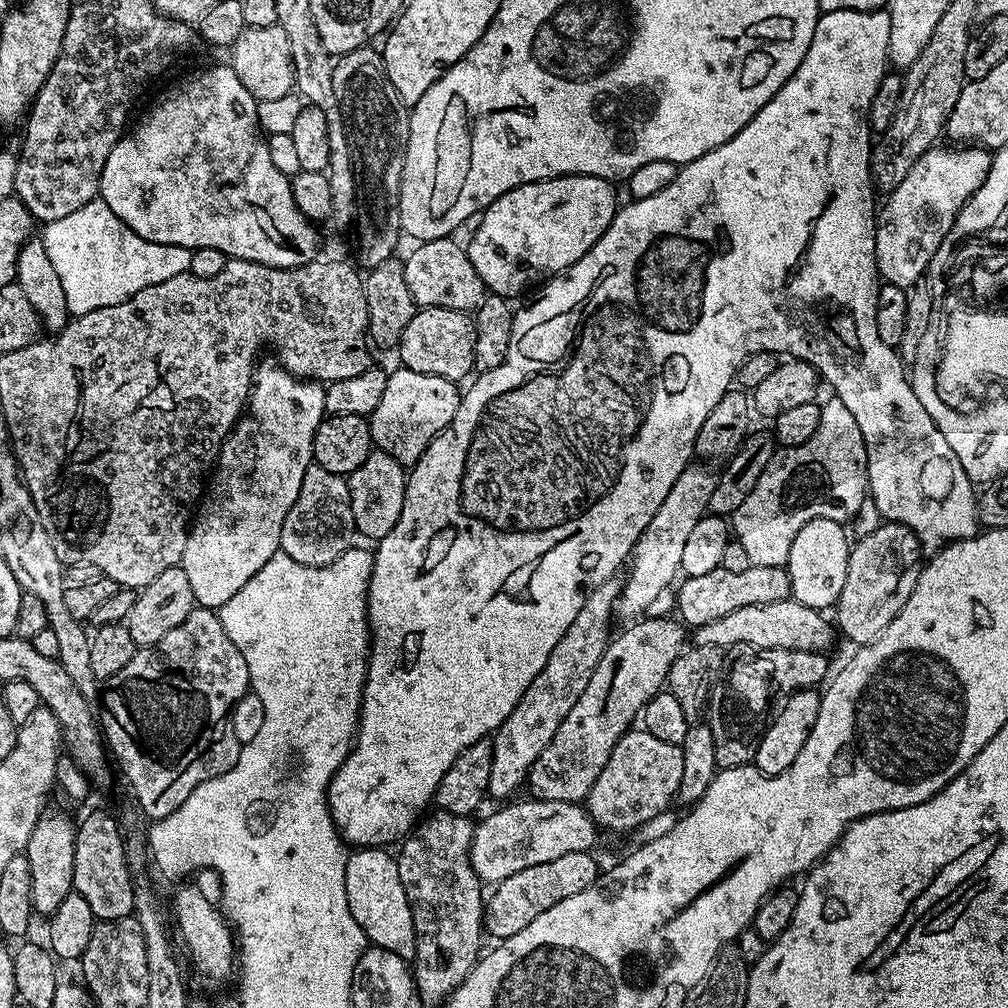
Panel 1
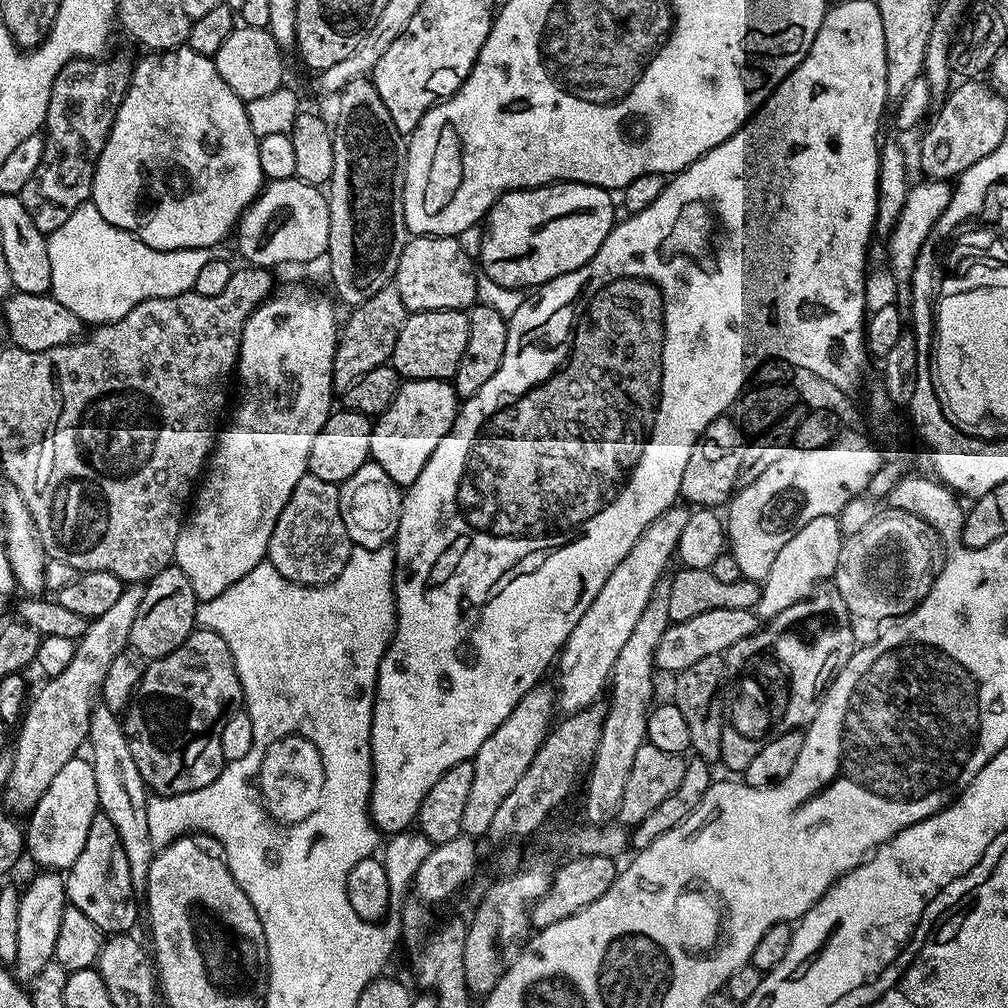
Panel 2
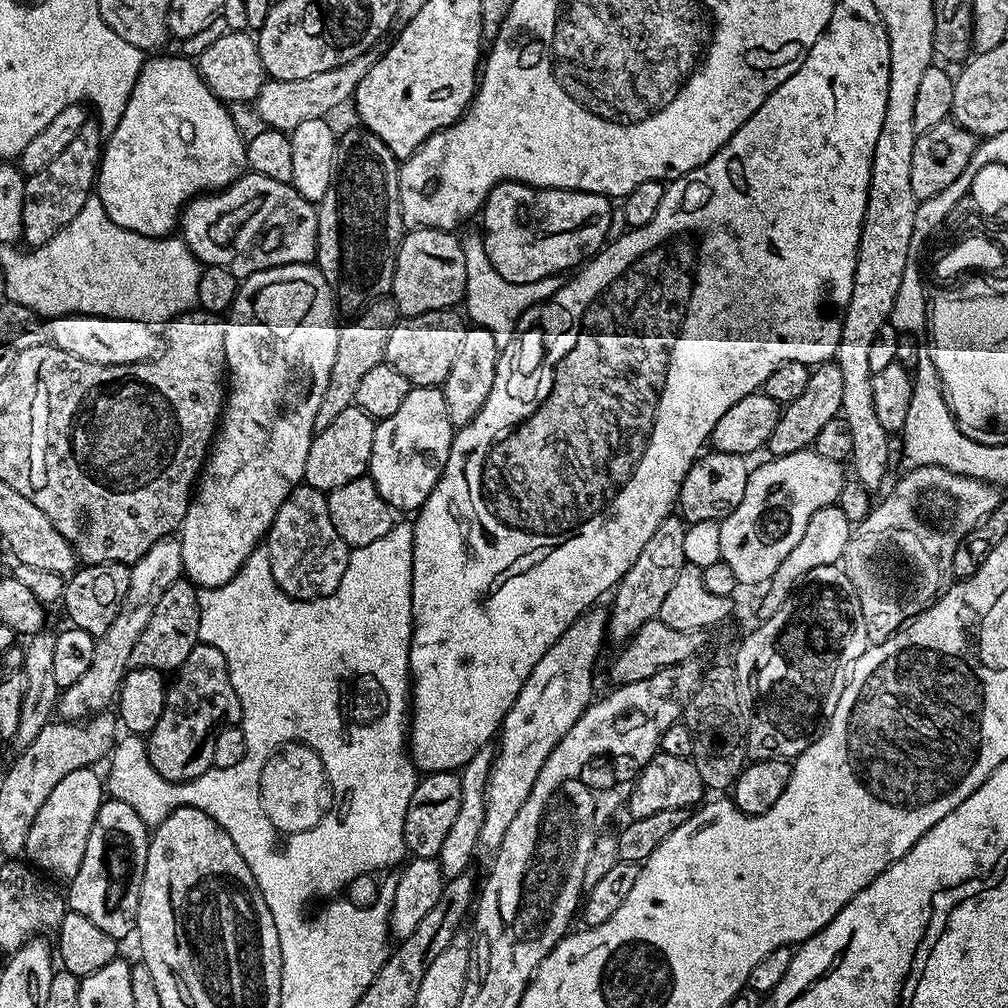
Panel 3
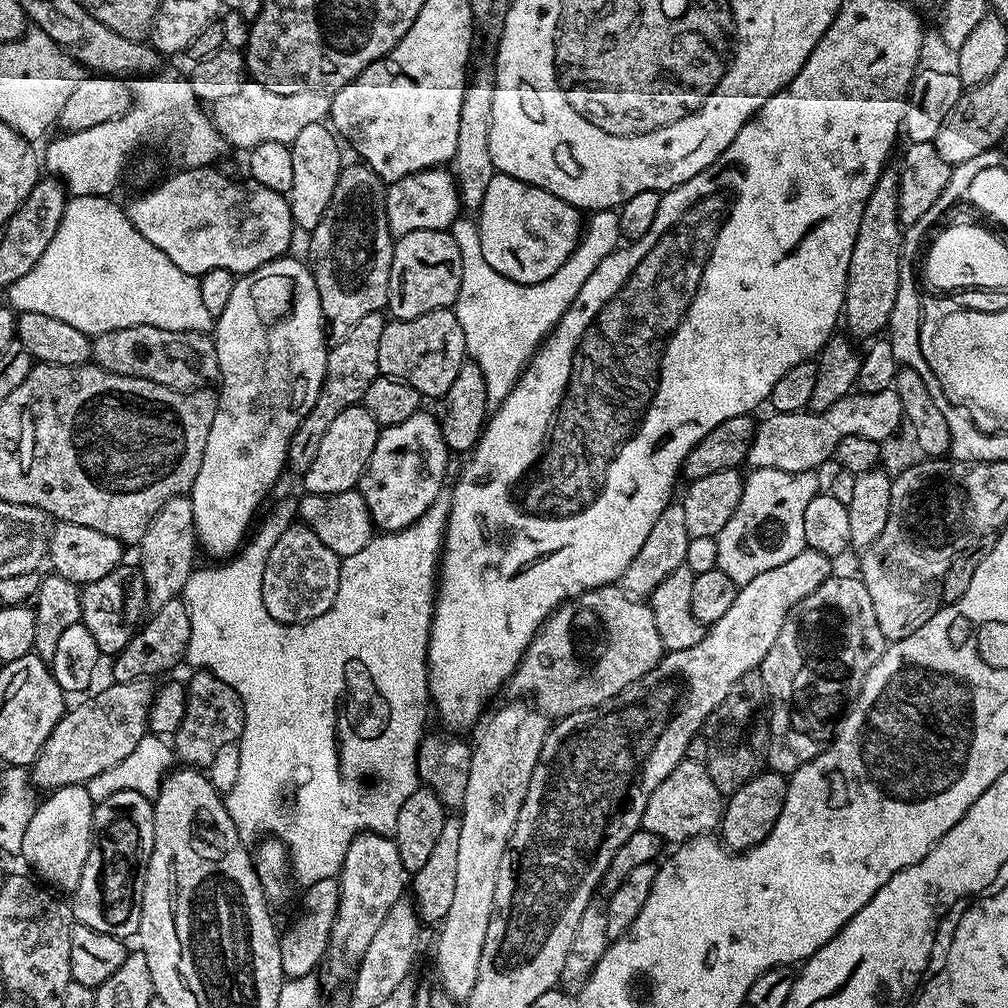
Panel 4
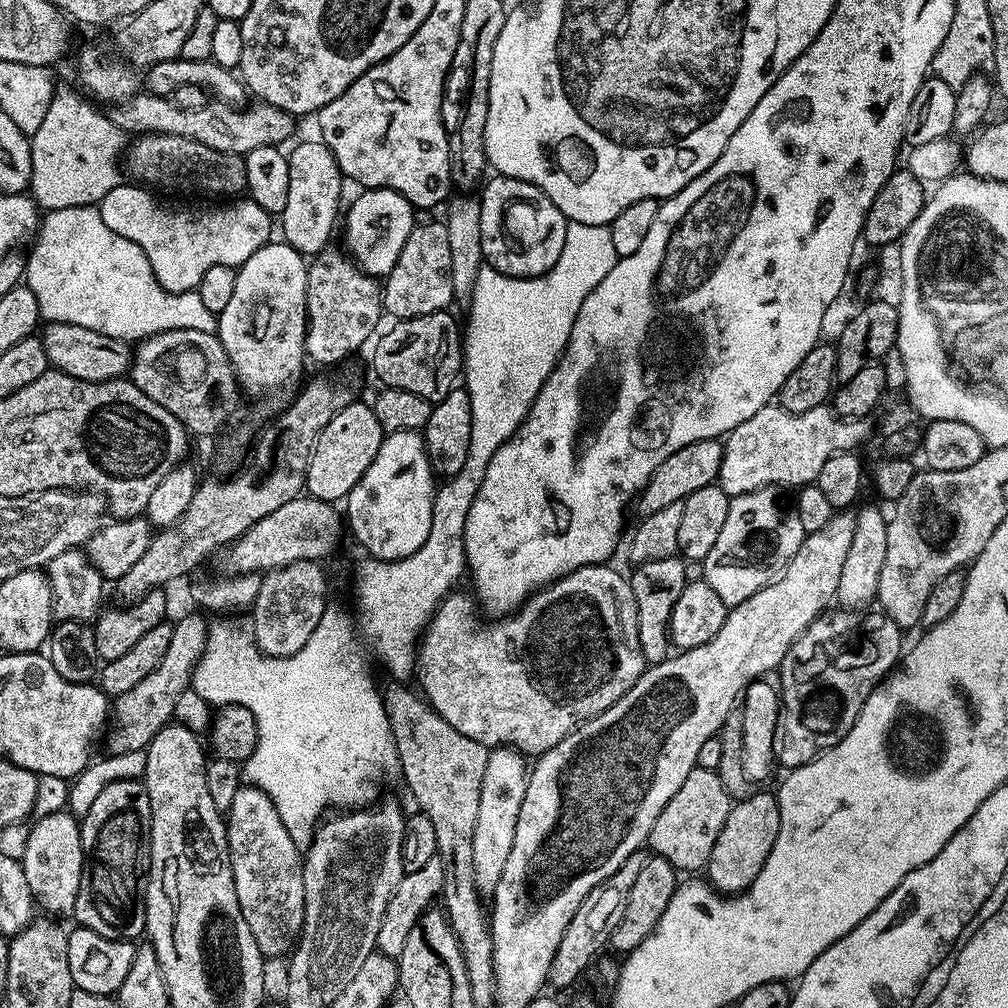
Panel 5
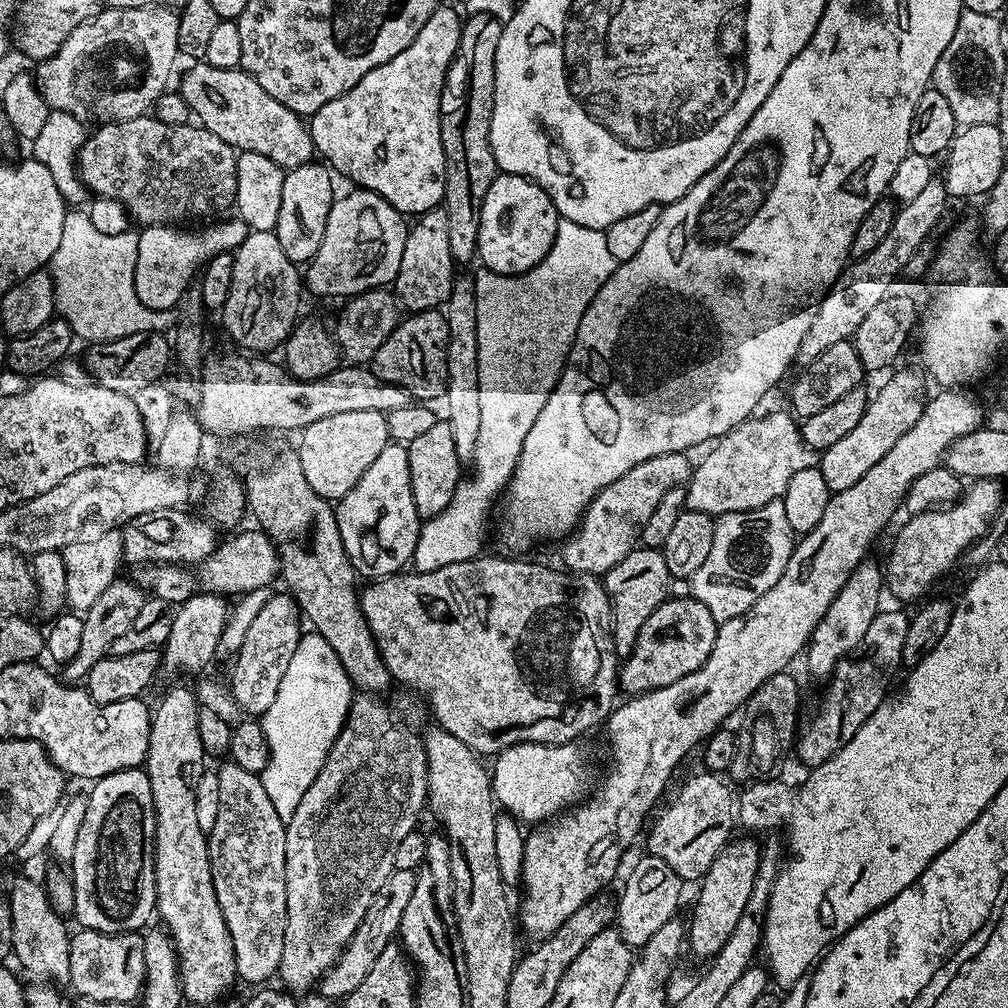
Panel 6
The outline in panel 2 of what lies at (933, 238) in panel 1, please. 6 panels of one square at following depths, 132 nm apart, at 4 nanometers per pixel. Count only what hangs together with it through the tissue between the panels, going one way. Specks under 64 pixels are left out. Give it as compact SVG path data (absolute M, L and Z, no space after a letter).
M925 179L923 183L913 183L909 187L906 206L902 206L902 210L896 219L896 225L892 228L892 234L886 240L887 267L892 267L893 278L898 283L904 284L904 288L898 289L896 297L894 297L896 307L901 310L911 309L912 289L908 285L911 285L912 282L916 259L926 242L926 238L934 230L938 218L942 218L946 206L950 206L950 198L952 197L953 185L951 183L929 179Z

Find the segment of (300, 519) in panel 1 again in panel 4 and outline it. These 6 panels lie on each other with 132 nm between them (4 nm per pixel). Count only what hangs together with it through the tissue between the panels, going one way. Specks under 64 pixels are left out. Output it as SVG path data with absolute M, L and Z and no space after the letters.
M303 522L289 523L284 529L282 538L274 542L274 550L268 552L262 574L262 602L270 614L283 624L305 624L330 610L334 598L338 594L338 582L340 581L340 566L342 557L334 554L318 534L314 534Z

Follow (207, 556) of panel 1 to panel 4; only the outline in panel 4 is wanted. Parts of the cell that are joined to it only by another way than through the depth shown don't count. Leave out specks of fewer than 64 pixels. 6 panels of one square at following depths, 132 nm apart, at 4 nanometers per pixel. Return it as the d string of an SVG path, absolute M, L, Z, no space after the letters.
M288 259L271 260L269 264L263 264L261 268L256 268L253 272L243 273L237 279L234 294L230 294L230 303L226 305L226 310L222 310L222 314L215 317L214 320L214 339L216 341L216 353L218 354L218 370L220 371L216 413L214 414L214 423L210 425L210 435L206 438L206 450L202 453L202 470L198 470L198 478L194 478L190 499L194 510L194 526L196 527L199 547L203 551L205 548L212 556L224 556L220 558L231 557L245 543L246 533L244 534L244 531L248 527L251 529L254 524L252 515L259 510L264 495L279 482L280 475L286 472L288 447L292 441L292 436L298 430L300 423L306 418L306 414L310 414L314 402L318 402L318 394L322 390L322 382L326 374L330 344L329 341L324 341L326 321L318 298L316 279L312 277L311 267L303 259L300 259L301 261Z

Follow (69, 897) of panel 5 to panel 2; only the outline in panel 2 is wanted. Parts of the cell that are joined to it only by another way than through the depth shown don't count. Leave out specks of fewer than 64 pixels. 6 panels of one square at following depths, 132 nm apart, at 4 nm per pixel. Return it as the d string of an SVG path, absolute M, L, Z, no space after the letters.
M77 756L66 762L62 769L58 770L57 777L54 778L46 790L46 794L31 809L30 822L27 821L25 829L25 847L27 855L46 870L67 870L77 860L86 844L86 836L90 830L90 823L99 813L99 804L97 802L97 787L92 763L89 759Z

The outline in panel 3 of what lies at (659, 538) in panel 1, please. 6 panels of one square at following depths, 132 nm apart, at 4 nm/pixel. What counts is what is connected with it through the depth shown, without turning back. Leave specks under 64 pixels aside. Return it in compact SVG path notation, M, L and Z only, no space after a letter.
M600 606L579 616L564 631L562 638L558 638L558 642L554 642L554 646L542 654L538 666L530 670L530 678L526 678L518 698L514 698L514 706L510 706L504 723L500 725L488 788L484 791L486 818L482 822L480 835L484 848L495 850L500 847L510 822L514 822L518 810L522 810L546 758L550 758L554 746L562 742L566 730L570 730L570 726L582 718L592 703L592 675L596 672L600 647L606 641L609 619L609 613L605 609L603 612Z

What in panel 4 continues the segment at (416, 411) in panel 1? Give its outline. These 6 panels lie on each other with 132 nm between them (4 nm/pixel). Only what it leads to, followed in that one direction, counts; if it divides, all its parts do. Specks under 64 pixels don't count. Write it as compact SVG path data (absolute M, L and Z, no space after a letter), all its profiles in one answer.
M427 410L415 412L410 418L406 418L406 422L398 422L398 426L381 428L374 454L370 454L368 468L358 485L358 491L370 510L373 525L380 532L397 532L422 518L422 514L426 514L434 498L438 498L445 487L444 475L448 472L448 459L450 453L442 438L439 419L433 413L431 416Z

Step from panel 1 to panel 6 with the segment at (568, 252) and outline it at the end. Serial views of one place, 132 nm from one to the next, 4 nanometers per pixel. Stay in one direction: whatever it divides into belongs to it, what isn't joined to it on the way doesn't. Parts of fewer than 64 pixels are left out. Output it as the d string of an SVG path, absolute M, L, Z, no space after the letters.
M497 174L482 202L476 247L479 263L500 276L518 276L530 271L546 258L550 246L554 246L561 218L552 199L534 181L525 176Z

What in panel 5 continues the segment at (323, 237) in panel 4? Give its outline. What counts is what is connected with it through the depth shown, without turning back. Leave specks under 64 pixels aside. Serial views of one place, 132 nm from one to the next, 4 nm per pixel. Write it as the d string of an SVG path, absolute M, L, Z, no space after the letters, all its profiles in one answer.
M329 246L311 257L308 264L306 310L305 357L311 363L313 360L316 364L336 364L354 355L368 339L371 341L377 335L376 327L382 317L382 288L377 277L368 275L351 255L343 256L335 246Z

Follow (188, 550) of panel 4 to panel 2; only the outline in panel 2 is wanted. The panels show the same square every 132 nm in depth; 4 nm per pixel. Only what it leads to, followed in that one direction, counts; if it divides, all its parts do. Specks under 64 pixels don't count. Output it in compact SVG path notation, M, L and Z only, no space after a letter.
M125 587L122 598L114 602L113 608L91 621L86 634L82 634L82 638L76 641L74 659L70 666L66 666L62 674L45 679L44 689L37 696L35 693L31 697L18 725L20 734L14 738L14 766L10 770L6 789L13 809L33 809L57 777L58 770L78 756L80 747L85 747L94 707L92 692L94 696L94 690L99 690L104 685L110 664L129 647L130 626L134 626L134 617L138 614L138 606L142 606L143 597L143 587Z

